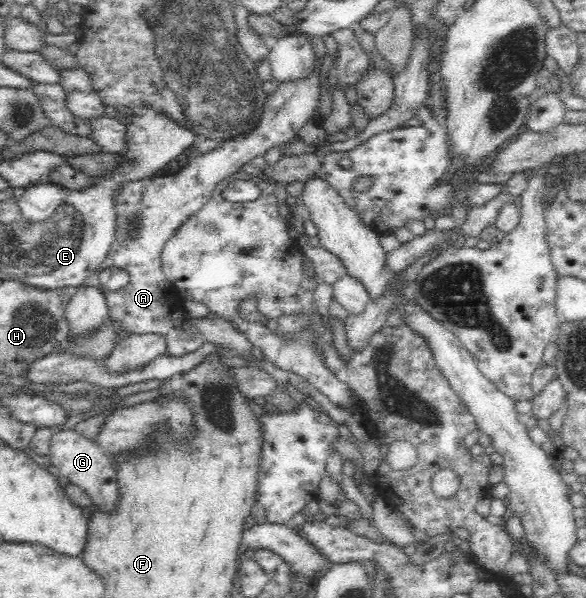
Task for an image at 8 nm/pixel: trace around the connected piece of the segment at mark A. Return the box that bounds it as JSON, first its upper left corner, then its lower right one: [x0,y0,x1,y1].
[83,56,322,356]

